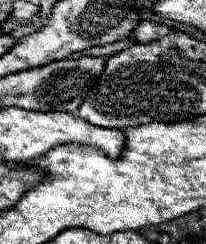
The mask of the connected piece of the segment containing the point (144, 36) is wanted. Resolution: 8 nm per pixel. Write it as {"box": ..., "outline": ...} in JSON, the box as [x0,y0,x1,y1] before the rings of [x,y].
{"box":[131,20,171,44],"outline":[[[143,20],[135,32],[131,34],[131,38],[135,38],[139,44],[147,44],[147,42],[153,42],[161,36],[165,36],[171,28],[165,26],[165,24],[159,24],[159,22],[151,22],[151,20]]]}

